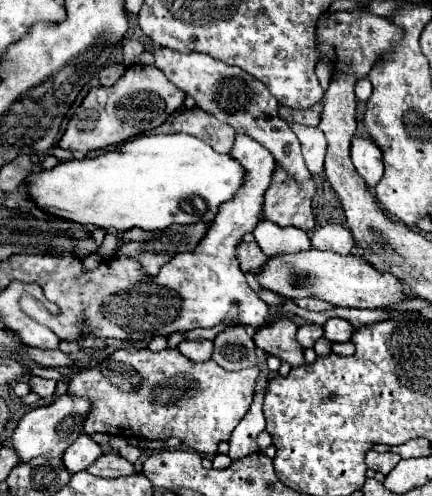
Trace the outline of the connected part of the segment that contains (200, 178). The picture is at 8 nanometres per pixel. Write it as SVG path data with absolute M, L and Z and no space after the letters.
M190 134L138 136L114 152L66 160L26 180L30 200L48 214L82 226L126 232L132 228L164 230L170 224L212 222L218 206L234 198L244 170L228 154L214 152Z

